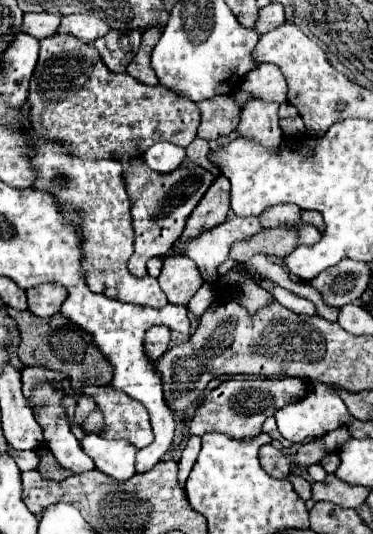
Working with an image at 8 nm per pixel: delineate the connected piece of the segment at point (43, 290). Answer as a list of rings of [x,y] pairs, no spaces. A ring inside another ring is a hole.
[[[40,284],[26,290],[26,294],[28,294],[28,310],[42,318],[58,314],[66,300],[66,290],[62,290],[60,284]]]

